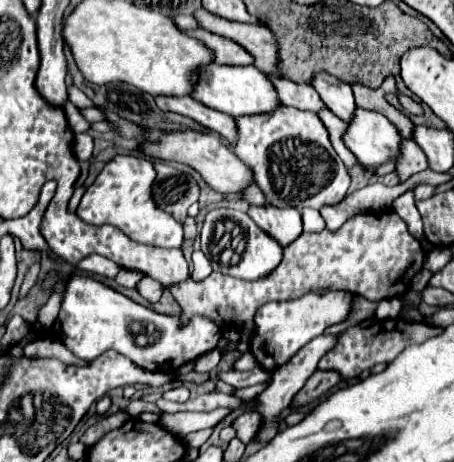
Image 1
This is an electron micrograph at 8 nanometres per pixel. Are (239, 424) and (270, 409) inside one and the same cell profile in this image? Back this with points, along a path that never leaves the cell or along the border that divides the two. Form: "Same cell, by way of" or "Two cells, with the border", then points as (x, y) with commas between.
Two cells, with the border (255, 409), (256, 411), (259, 411), (263, 417), (263, 425), (261, 426), (260, 432), (258, 433), (255, 442)

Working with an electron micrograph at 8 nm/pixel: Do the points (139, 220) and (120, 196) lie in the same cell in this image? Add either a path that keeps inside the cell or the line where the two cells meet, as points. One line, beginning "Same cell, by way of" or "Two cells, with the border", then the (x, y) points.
Same cell, by way of (128, 208)

